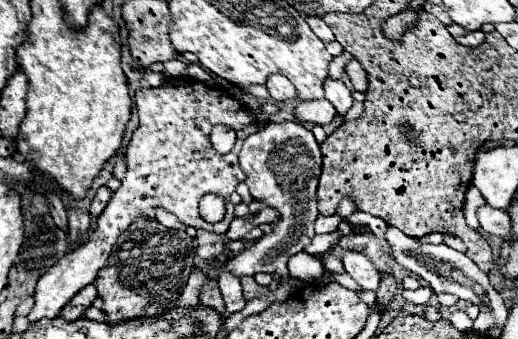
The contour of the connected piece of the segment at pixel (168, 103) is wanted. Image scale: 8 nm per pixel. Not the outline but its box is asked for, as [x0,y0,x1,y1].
[26,77,258,323]

